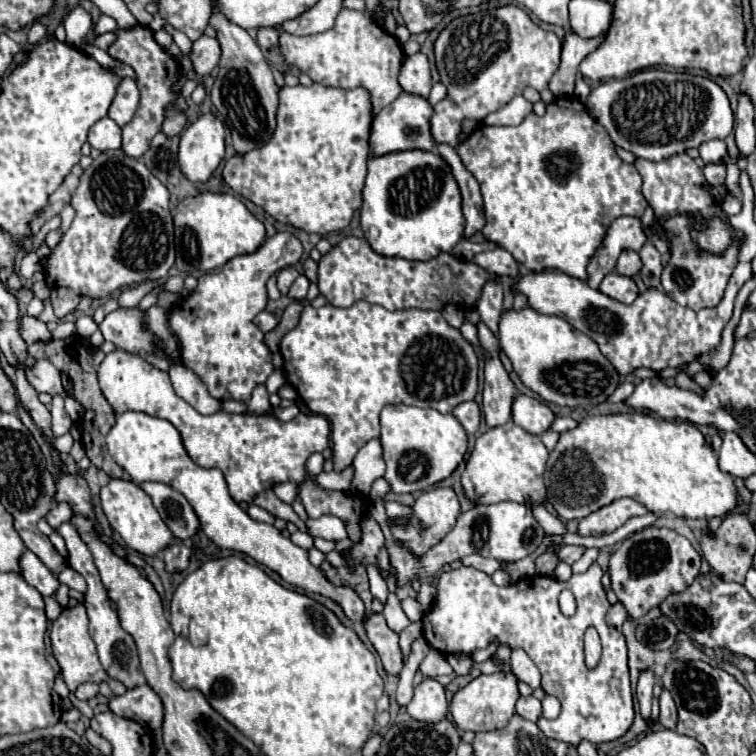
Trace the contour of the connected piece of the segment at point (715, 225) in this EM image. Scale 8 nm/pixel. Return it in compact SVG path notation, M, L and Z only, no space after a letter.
M714 219L712 225L704 231L690 231L694 241L698 243L698 247L702 251L710 251L710 253L722 253L728 245L734 245L734 239L730 237L730 227L728 223Z

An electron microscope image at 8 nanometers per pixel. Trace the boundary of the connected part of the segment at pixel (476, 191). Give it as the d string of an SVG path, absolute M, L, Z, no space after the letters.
M438 145L436 151L444 157L444 161L452 167L452 173L460 185L462 191L462 209L466 217L466 229L464 235L466 239L472 239L476 233L482 231L482 225L486 225L484 219L484 209L482 209L482 195L480 195L480 185L476 177L462 165L458 153L450 145Z

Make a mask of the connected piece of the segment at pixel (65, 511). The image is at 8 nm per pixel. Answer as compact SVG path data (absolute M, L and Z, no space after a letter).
M58 503L58 505L54 505L54 507L50 509L50 513L46 515L46 521L50 523L50 527L58 529L58 525L62 525L62 523L70 523L72 517L74 517L74 511L70 509L70 505L66 505L66 503Z

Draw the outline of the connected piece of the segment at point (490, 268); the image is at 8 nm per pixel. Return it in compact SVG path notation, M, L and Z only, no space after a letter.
M500 247L474 255L474 263L484 267L492 275L518 277L518 269L520 269L520 263L506 249L500 249Z

